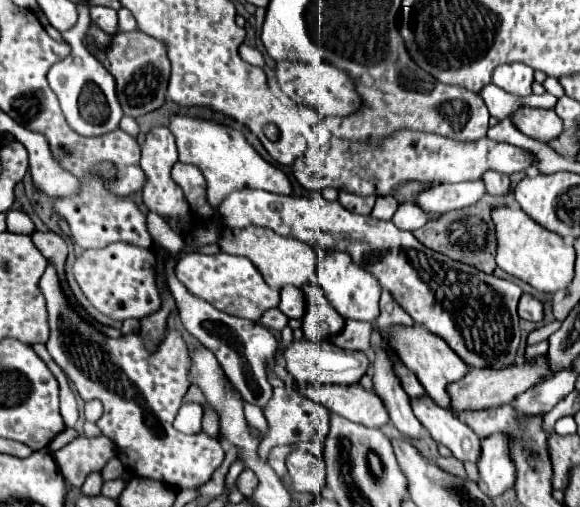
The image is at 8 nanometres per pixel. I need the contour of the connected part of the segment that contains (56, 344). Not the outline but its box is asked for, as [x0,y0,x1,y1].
[39,262,225,488]

